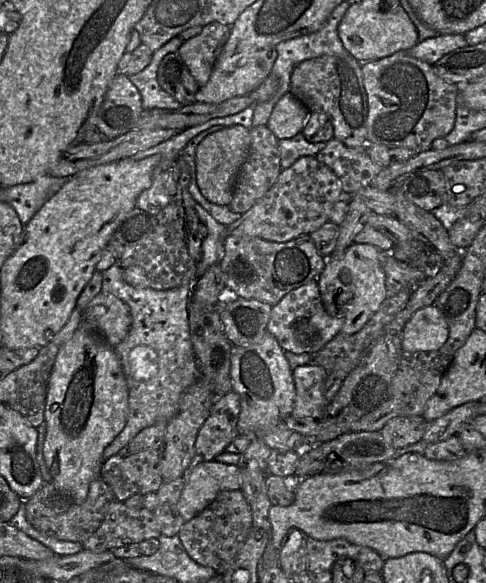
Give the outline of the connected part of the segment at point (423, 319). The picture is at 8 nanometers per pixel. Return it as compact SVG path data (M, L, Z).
M435 305L418 309L406 323L402 334L403 352L435 351L447 341L449 328Z

